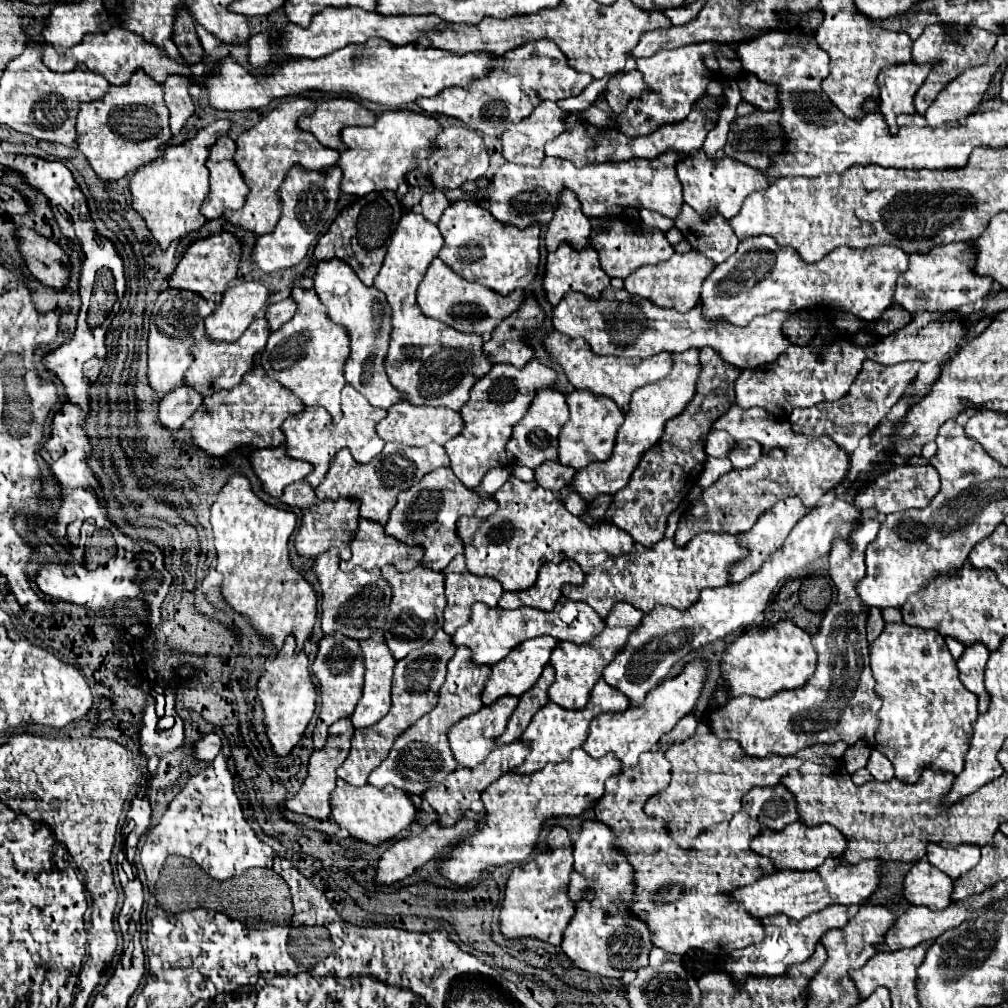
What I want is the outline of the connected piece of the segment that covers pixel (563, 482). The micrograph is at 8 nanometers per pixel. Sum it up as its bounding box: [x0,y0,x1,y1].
[535,462,575,494]

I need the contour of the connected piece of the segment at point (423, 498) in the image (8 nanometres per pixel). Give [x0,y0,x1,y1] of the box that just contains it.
[385,468,497,572]

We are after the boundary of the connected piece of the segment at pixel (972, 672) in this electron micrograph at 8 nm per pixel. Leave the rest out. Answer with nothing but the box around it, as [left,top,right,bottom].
[957,644,989,714]

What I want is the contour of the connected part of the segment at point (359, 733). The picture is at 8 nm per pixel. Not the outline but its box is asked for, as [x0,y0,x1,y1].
[337,630,455,786]

